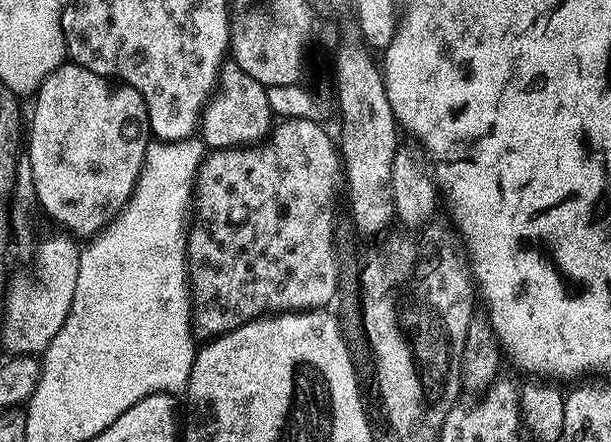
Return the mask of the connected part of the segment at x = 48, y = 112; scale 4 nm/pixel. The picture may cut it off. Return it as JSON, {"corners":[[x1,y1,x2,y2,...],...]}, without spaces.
{"corners":[[66,61,54,66,52,69,54,71,50,75,48,72,40,80,39,86,41,88,37,91,37,104,33,107,33,124,30,127,28,124,27,127,27,156,30,159,31,173,34,175,34,191,37,194,36,202,39,204,40,210,45,210,51,218,62,223,66,227,62,227,66,232,72,233,77,237,82,237,81,235,92,237,97,232,102,231,119,214,123,209,123,205,127,205,127,201,135,189,137,178,143,169,145,154,151,142,147,105,143,101,141,94,135,88,122,85,117,81,110,81,106,76,100,75,99,73,91,73,91,69,83,69,78,63]]}

